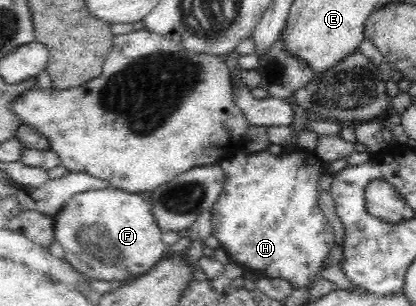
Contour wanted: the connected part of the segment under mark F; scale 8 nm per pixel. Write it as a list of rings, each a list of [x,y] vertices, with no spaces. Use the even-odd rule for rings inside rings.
[[[119,188],[73,195],[54,216],[53,227],[54,239],[62,245],[66,261],[88,279],[125,284],[151,270],[166,253],[151,202]]]

